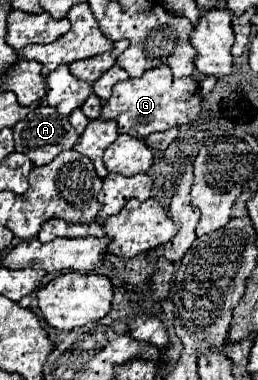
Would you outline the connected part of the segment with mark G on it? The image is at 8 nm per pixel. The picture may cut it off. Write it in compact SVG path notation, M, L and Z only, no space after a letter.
M159 66L147 70L139 78L129 78L125 82L117 82L113 86L111 98L101 108L103 120L115 120L121 134L131 134L145 138L153 132L169 130L171 126L181 126L183 122L191 122L199 116L201 98L199 84L191 78L175 78L167 66Z

